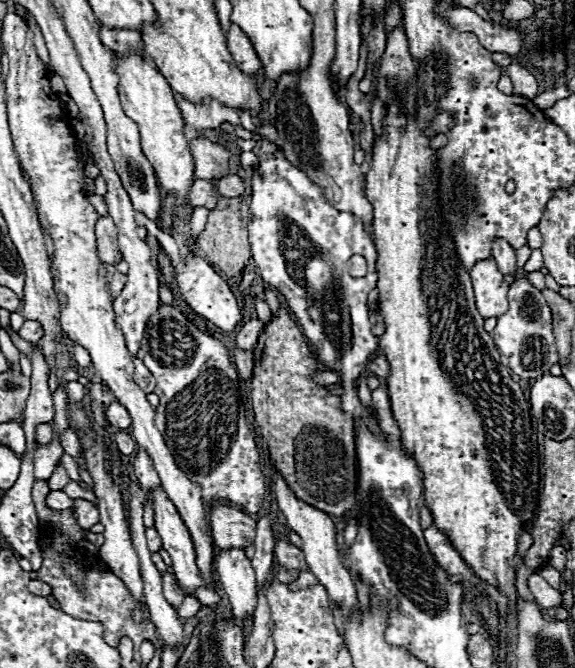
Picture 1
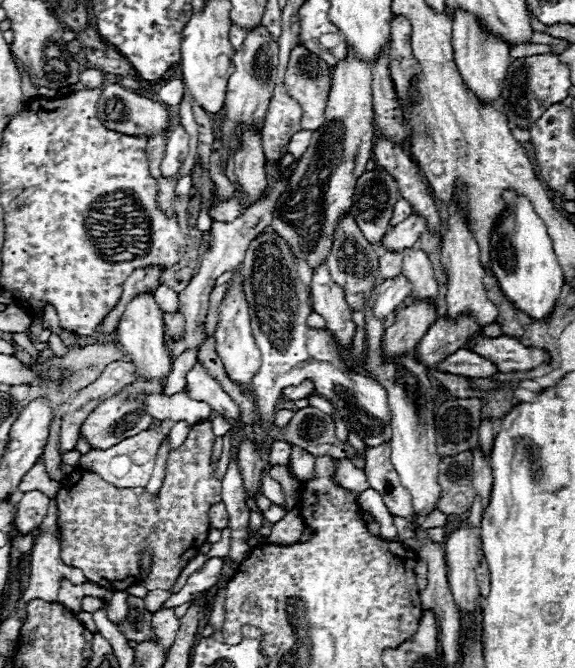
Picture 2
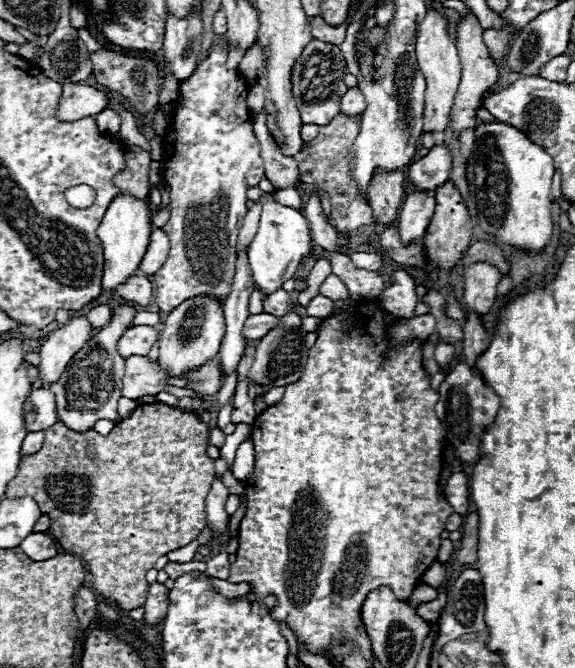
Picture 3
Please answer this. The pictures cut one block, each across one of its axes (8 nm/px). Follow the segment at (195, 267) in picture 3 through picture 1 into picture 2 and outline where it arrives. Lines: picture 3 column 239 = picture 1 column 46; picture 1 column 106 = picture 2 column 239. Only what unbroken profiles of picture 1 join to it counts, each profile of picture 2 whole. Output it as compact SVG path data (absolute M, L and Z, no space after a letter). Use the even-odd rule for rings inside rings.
M240 278L232 280L232 286L230 286L228 296L226 296L226 300L222 304L222 310L220 310L220 322L216 326L214 338L216 338L216 352L222 358L222 364L226 368L228 378L238 386L250 386L252 376L260 368L260 350L258 350L258 346L254 342L254 336L252 336L248 304L246 304L246 298L244 298L244 292L242 292Z

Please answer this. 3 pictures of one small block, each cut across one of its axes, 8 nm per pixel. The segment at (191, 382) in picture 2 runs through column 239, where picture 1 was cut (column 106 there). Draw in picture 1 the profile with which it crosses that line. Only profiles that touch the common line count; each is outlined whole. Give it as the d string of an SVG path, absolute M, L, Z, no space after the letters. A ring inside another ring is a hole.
M112 402L110 406L106 406L106 420L110 422L110 426L118 428L118 430L126 430L130 428L130 414L126 412L126 408L120 402Z

